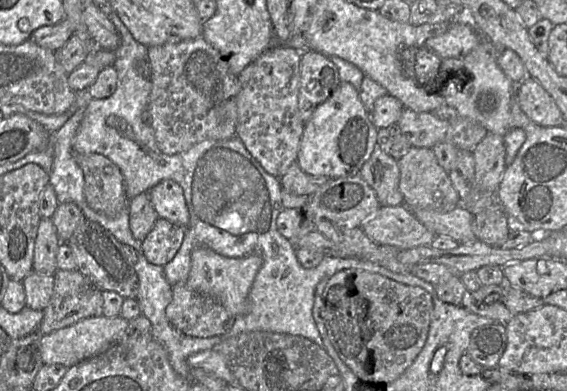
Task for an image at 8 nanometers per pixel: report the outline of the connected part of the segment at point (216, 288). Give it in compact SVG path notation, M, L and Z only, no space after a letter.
M198 246L191 254L191 268L186 285L216 299L235 318L247 310L249 292L262 263L263 258L260 254L230 258L219 255L206 246Z

